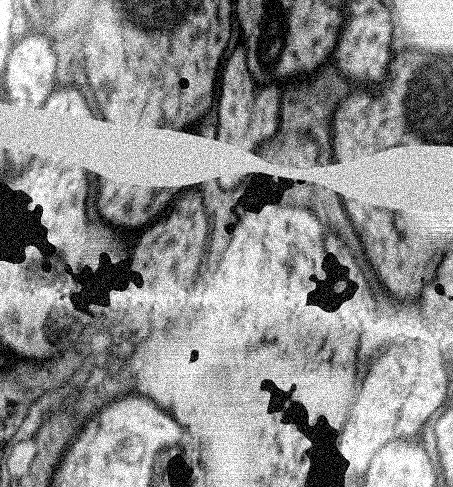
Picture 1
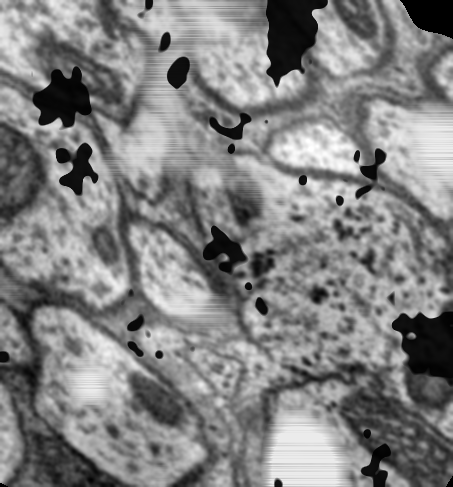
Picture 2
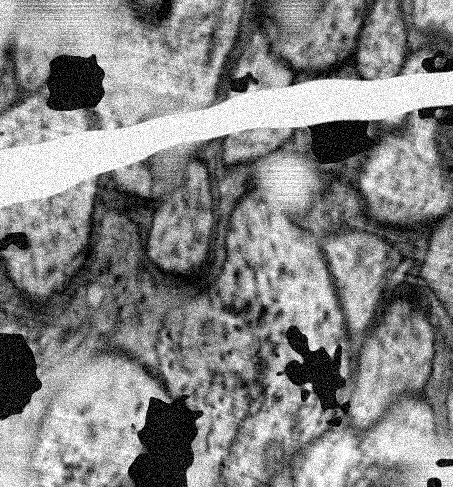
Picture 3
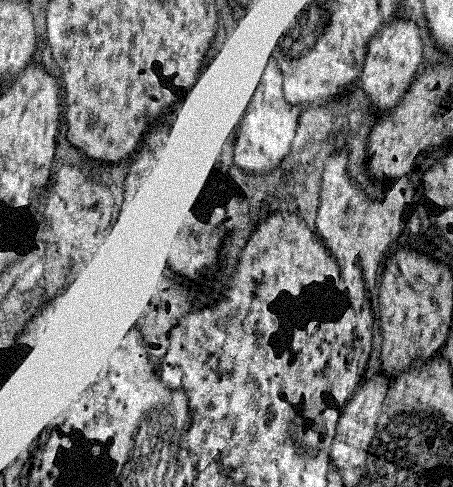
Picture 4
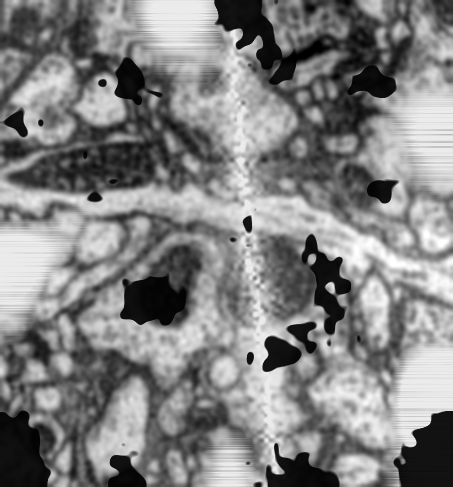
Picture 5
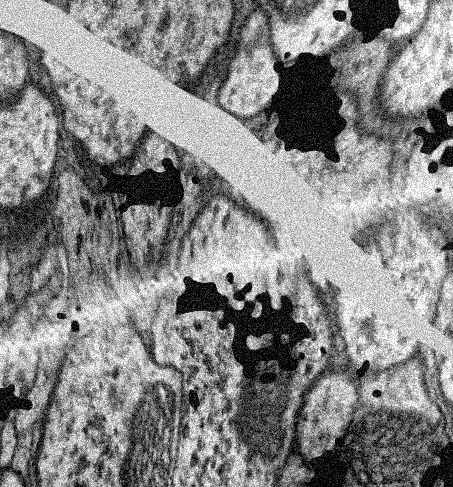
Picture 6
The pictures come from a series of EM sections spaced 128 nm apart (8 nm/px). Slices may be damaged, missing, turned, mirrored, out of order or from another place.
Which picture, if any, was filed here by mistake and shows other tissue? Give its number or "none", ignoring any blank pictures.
5

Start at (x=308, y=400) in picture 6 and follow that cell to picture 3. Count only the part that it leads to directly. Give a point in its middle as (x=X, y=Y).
(x=319, y=466)

